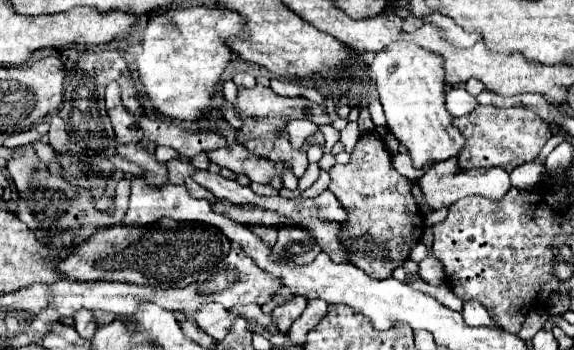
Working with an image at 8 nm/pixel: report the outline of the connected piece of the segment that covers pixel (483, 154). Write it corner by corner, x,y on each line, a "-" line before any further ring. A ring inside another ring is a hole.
477,105
469,115
455,117
453,125
459,127
463,137
467,139
465,147
457,157
459,167
465,171
477,167
503,167
511,173
515,167
533,161
539,155
541,147
553,135
551,127
545,125
537,113
525,107
497,109
493,105

